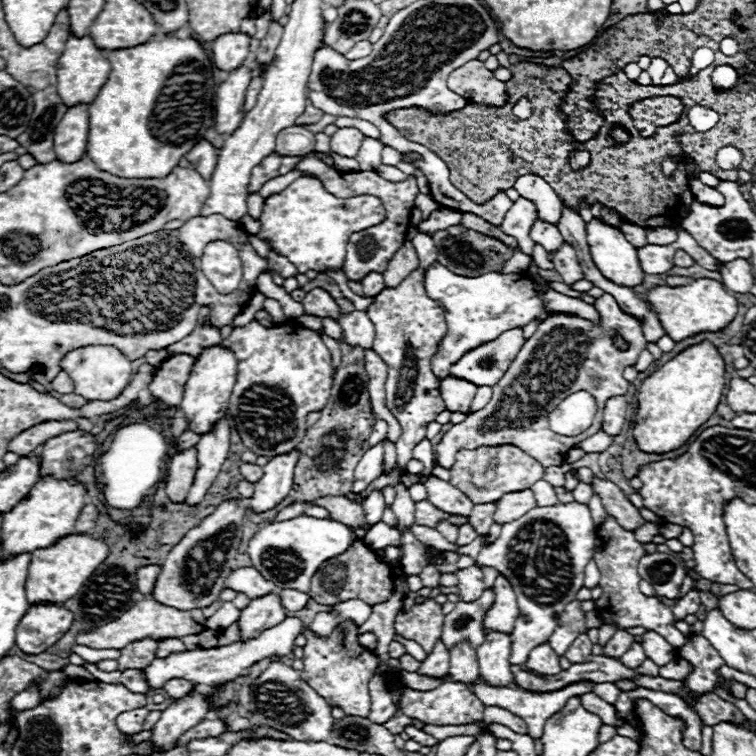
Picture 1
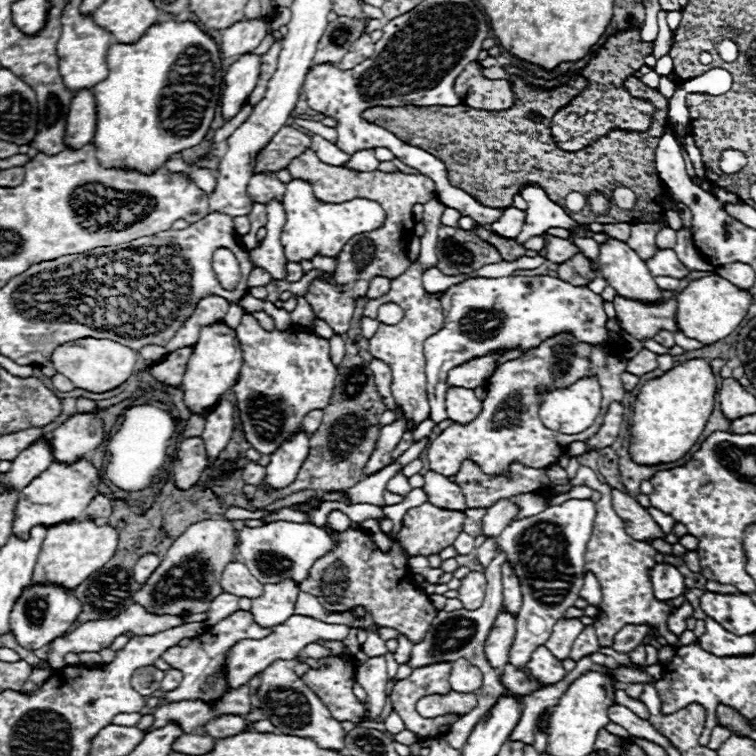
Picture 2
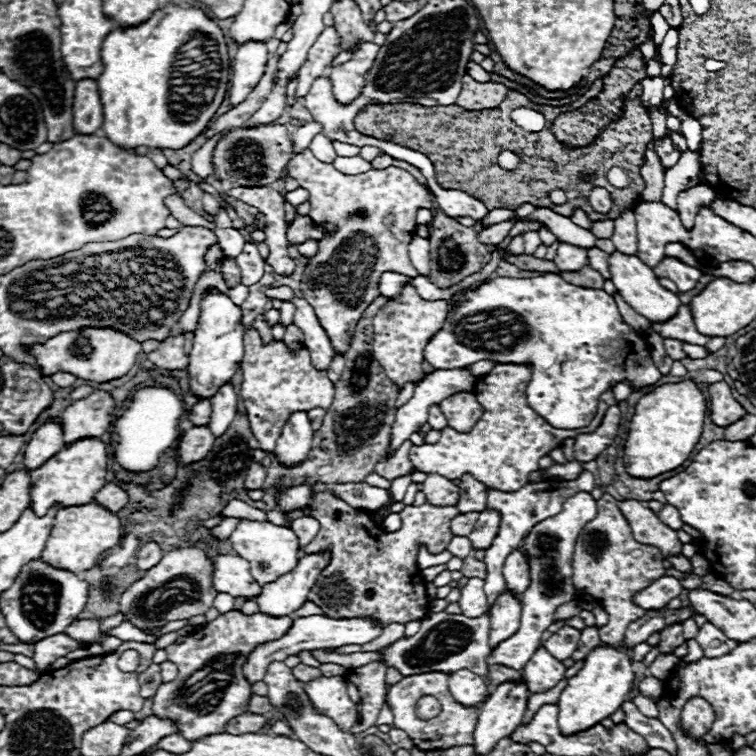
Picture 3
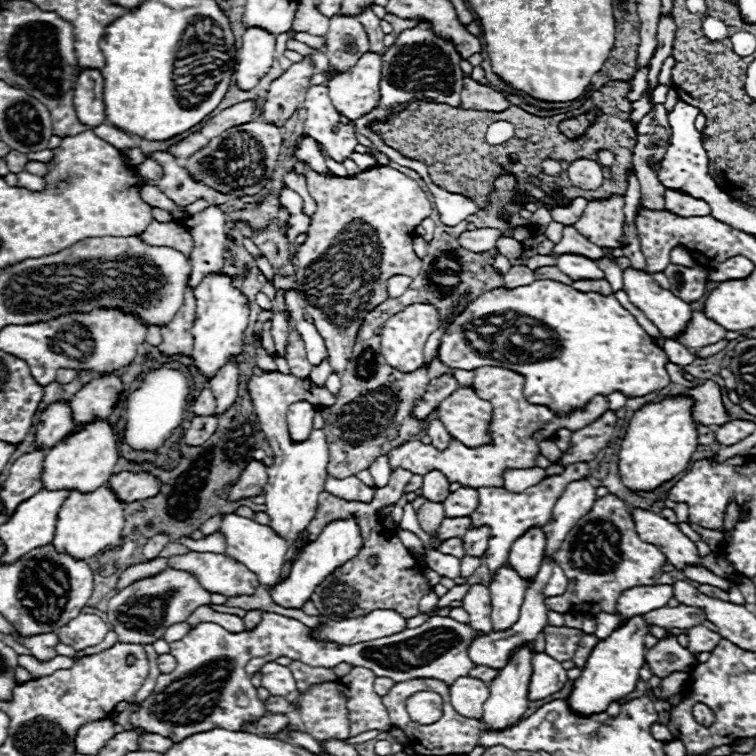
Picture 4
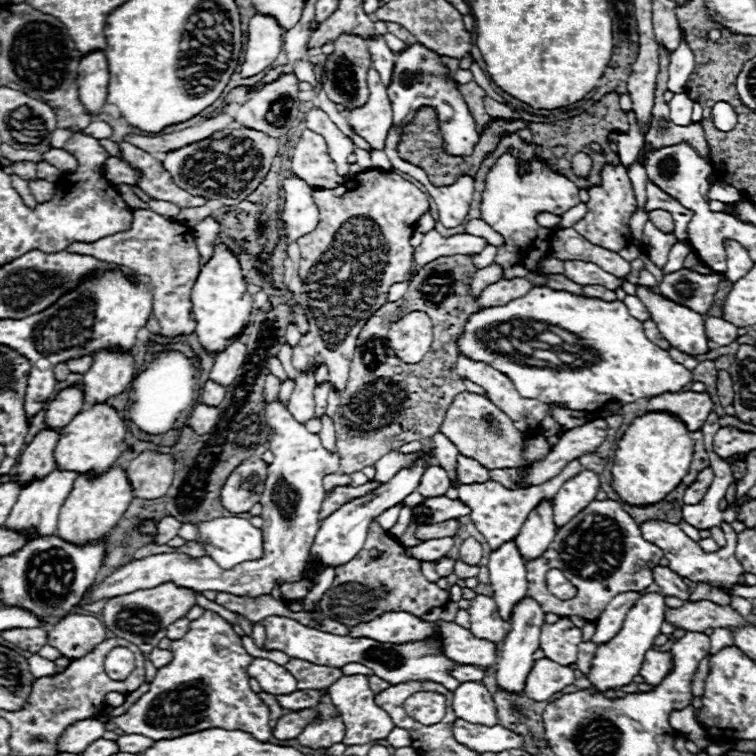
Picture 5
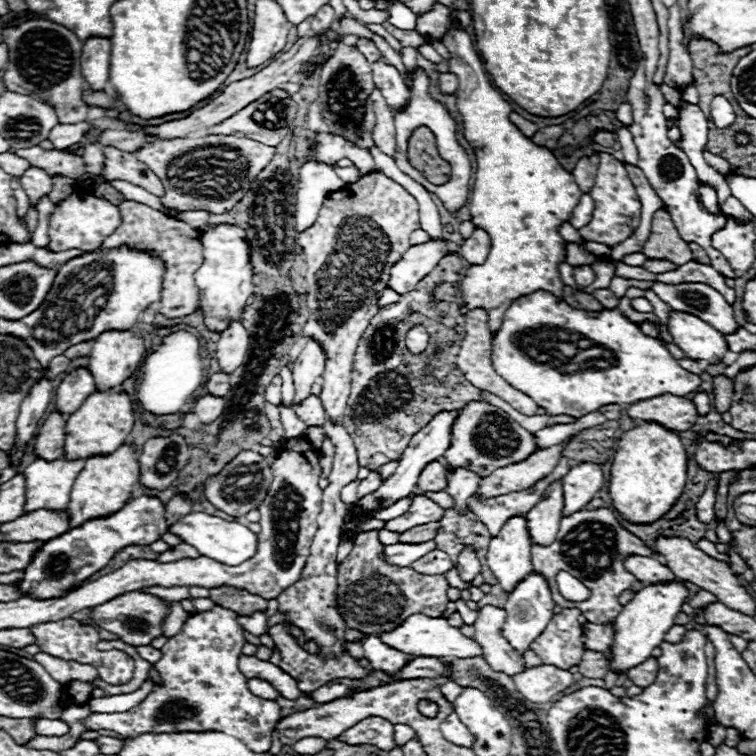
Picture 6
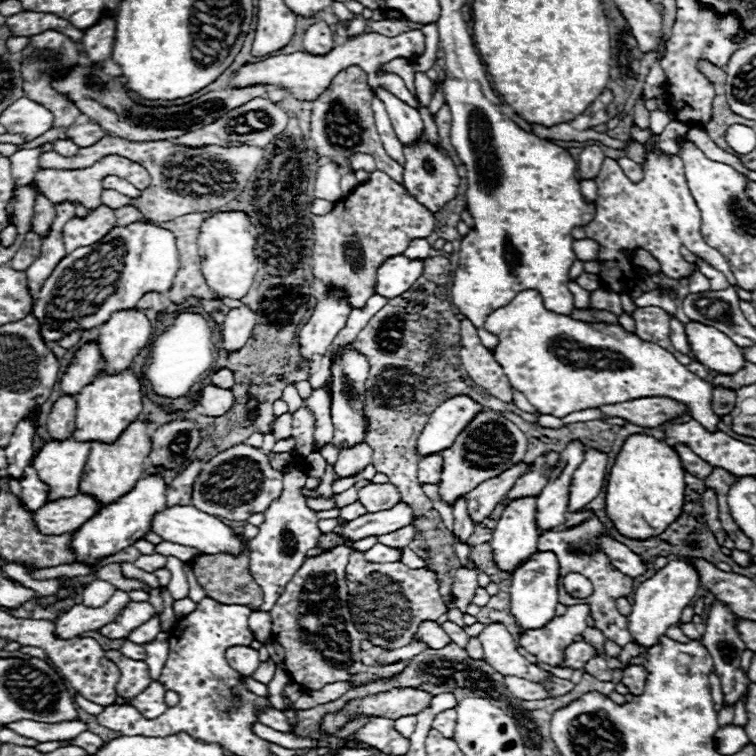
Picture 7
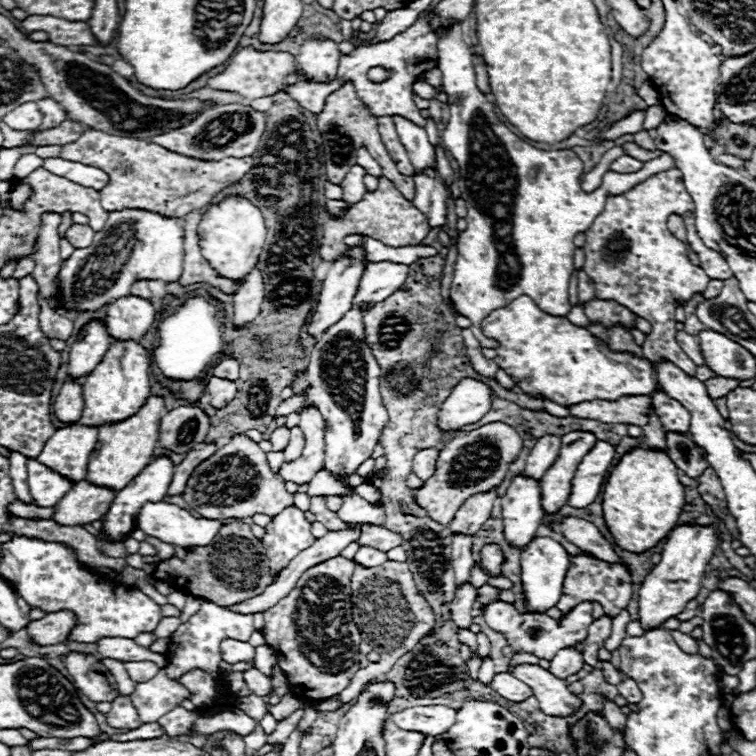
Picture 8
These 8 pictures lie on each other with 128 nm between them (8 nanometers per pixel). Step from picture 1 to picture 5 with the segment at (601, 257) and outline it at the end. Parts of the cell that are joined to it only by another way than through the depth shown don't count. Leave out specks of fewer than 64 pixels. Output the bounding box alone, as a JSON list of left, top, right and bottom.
[636,286,712,356]

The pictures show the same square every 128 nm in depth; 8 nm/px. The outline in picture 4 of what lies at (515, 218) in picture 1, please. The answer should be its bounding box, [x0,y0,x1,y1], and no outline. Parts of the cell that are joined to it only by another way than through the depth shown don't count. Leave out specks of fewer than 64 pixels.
[460,228,502,252]

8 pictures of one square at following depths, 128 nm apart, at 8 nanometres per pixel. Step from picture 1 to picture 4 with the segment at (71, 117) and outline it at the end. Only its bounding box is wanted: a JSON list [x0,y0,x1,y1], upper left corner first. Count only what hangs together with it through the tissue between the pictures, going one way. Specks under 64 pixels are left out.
[76,68,104,128]

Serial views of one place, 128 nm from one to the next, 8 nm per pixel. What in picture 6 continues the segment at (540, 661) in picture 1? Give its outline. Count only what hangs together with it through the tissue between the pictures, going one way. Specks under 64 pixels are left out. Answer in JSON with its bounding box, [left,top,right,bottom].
[512,666,574,704]

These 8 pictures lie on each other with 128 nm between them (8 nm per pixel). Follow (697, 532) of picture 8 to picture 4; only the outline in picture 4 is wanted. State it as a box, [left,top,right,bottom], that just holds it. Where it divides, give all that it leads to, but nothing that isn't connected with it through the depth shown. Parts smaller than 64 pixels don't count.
[568,616,650,714]

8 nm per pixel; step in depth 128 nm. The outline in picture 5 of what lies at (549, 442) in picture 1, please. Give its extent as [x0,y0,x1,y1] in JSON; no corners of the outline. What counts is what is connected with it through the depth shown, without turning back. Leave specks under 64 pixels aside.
[372,316,740,484]

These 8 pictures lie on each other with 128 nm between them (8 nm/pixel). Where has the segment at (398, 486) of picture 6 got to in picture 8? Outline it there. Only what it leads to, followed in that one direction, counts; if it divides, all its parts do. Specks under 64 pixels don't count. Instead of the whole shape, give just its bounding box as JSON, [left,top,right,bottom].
[438,378,492,430]

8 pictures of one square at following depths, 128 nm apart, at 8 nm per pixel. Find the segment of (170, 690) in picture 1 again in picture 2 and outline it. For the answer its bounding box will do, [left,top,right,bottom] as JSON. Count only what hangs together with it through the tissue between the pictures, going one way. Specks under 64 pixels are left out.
[160,668,182,692]

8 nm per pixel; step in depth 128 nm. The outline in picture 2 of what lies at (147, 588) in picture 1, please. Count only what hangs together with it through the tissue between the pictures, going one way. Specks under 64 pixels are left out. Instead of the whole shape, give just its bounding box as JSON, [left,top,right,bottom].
[134,554,160,584]

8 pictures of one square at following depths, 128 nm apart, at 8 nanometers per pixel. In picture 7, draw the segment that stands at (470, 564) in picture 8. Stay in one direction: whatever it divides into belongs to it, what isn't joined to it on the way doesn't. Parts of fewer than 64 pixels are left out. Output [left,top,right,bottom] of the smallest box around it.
[454,498,474,542]

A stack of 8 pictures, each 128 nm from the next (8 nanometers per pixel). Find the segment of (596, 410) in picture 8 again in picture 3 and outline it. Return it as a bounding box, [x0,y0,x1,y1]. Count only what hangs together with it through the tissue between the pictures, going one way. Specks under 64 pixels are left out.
[706,382,744,426]

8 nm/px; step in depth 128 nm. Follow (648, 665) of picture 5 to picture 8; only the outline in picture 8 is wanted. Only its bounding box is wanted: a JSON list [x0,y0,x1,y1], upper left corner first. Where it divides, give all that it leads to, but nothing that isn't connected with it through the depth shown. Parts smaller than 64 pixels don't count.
[618,678,642,704]

